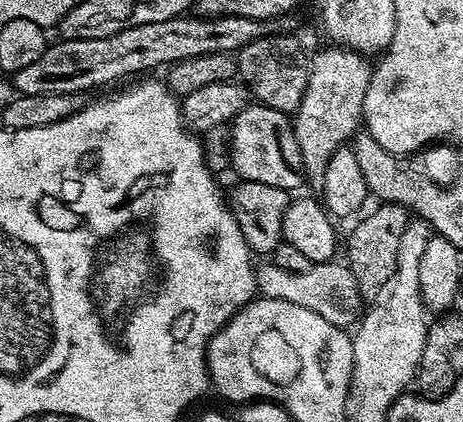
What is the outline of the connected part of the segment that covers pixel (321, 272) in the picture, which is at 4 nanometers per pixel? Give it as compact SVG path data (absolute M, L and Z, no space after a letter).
M273 261L264 262L264 266L260 265L255 272L255 285L262 297L289 300L289 304L301 304L301 308L317 312L317 316L329 320L329 324L344 328L354 327L364 313L363 294L357 288L357 280L351 267L342 261L316 262L305 272L285 272L285 268L277 268L277 264Z

